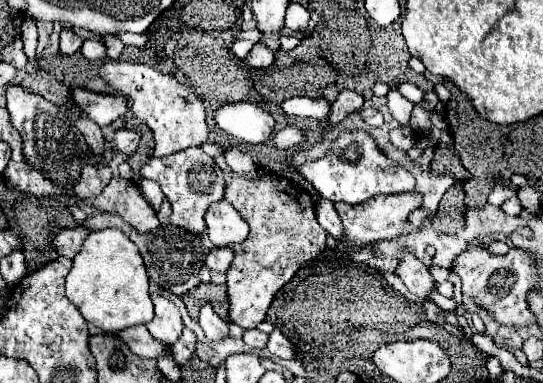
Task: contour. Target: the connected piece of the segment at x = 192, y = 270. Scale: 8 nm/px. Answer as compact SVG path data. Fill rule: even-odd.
M98 214L98 216L90 216L84 220L84 226L88 226L90 230L100 230L100 228L118 228L122 230L140 250L144 262L146 262L146 270L148 276L154 284L182 296L186 292L190 292L190 288L196 288L200 284L198 280L198 268L204 264L204 246L202 246L202 238L192 238L188 232L180 230L178 226L160 226L144 236L140 236L136 230L132 230L120 216L116 214Z

